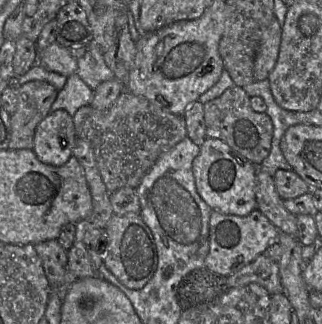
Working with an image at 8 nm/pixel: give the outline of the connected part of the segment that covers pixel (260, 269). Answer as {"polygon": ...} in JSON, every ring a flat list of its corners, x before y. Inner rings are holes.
{"polygon":[[264,254,228,276,226,283,229,288,257,283,264,287,270,295,283,293,279,277,279,264]]}

